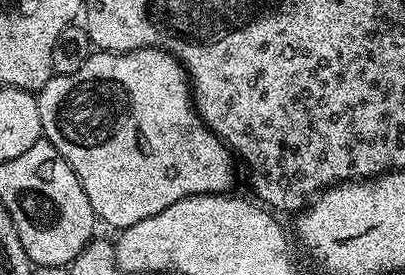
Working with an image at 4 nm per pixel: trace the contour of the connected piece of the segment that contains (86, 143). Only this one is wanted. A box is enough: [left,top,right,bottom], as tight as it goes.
[37,49,236,231]

